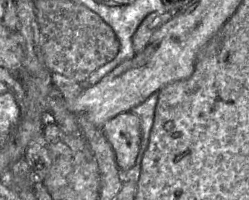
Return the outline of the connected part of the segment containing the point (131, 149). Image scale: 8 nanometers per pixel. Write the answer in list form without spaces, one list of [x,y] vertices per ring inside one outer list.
[[[130,111],[120,113],[107,121],[101,130],[115,153],[121,182],[136,182],[136,175],[127,174],[127,170],[135,165],[140,151],[140,118]]]

